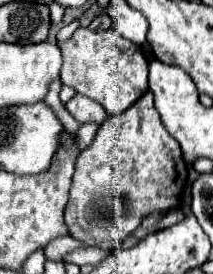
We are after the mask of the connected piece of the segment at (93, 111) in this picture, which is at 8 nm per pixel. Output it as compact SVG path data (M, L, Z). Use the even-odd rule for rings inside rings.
M76 94L70 102L66 102L66 110L80 122L94 122L94 124L102 124L106 120L106 112L104 108L94 102L92 98L88 96L82 96L82 94Z

